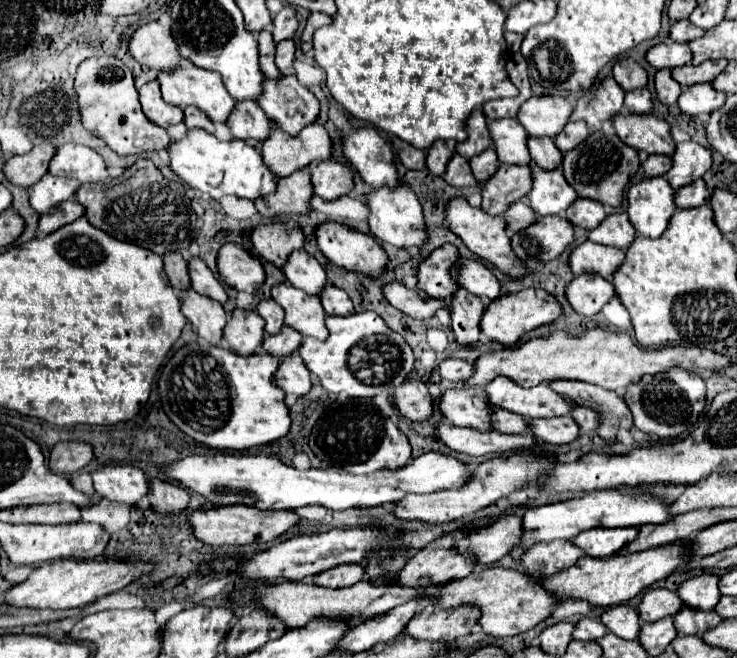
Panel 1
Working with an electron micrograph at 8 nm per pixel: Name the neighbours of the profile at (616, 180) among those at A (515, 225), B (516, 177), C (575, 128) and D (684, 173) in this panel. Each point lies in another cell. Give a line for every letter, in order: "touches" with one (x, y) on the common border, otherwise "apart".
A: apart
B: apart
C: touches (579, 144)
D: apart

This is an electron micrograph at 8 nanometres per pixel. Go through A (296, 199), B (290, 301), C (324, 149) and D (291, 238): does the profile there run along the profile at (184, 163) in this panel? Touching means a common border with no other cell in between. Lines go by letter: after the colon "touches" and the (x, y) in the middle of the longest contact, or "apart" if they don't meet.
A: touches (270, 193)
B: apart
C: touches (265, 162)
D: apart

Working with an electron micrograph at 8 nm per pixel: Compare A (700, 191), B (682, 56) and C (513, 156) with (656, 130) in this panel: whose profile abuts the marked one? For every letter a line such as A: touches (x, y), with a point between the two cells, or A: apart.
A: apart
B: apart
C: apart

